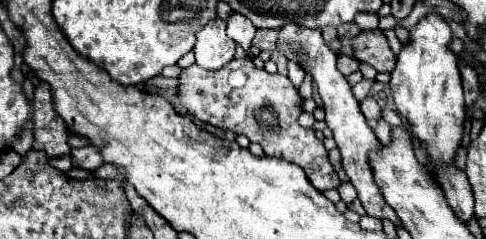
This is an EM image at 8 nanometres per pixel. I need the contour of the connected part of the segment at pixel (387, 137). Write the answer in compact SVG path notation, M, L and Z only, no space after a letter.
M383 119L378 121L377 127L374 132L377 138L383 145L389 145L391 142L391 131L392 127Z

